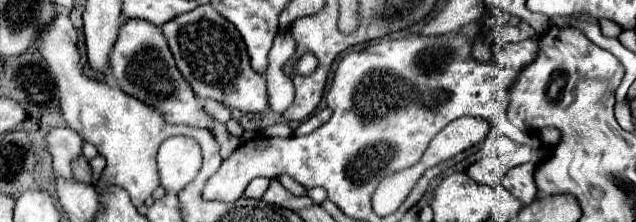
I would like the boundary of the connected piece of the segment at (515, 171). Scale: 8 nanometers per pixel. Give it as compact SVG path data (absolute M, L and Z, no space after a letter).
M523 163L523 165L517 165L517 167L509 169L509 173L503 177L503 185L523 205L529 205L537 195L537 187L535 187L535 181L533 181L533 171L535 171L535 163Z

